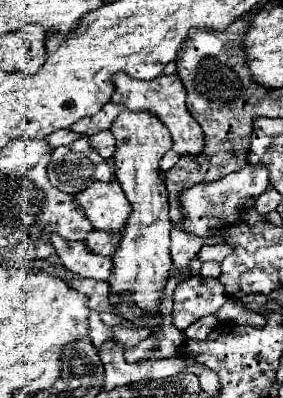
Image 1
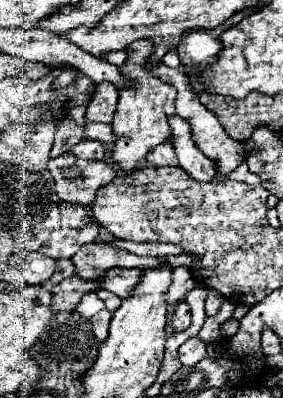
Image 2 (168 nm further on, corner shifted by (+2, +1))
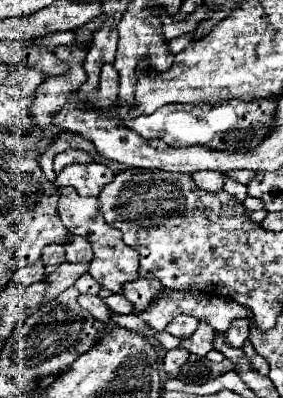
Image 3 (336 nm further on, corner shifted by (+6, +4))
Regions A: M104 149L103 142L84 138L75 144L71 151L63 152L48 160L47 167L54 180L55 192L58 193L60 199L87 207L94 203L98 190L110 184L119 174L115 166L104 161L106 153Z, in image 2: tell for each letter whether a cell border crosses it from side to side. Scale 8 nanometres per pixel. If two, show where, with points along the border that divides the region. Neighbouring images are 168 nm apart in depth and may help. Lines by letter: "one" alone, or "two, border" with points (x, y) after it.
A: two, border (71, 151), (77, 157), (101, 159), (103, 161)

